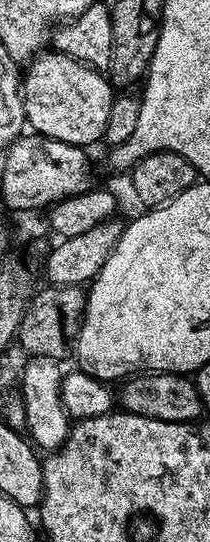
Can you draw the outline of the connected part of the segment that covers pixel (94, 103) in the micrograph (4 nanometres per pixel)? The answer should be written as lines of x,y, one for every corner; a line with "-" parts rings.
54,49
36,55
28,67
31,68
28,71
26,68
21,82
30,130
81,148
86,148
87,143
98,144
105,133
105,120
113,98
108,76

